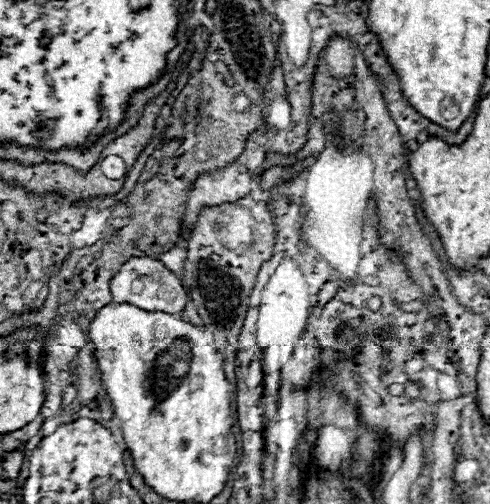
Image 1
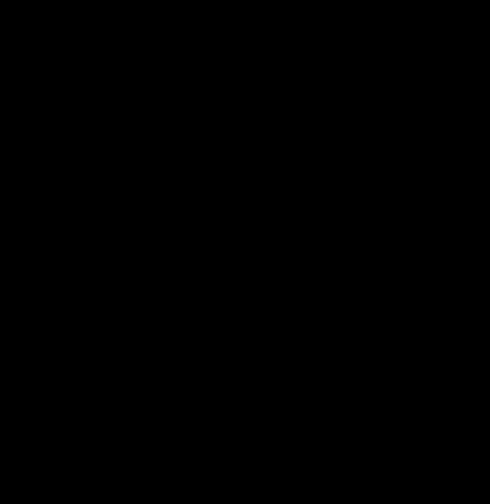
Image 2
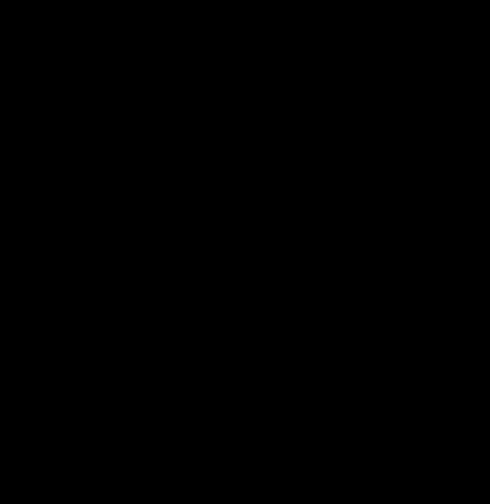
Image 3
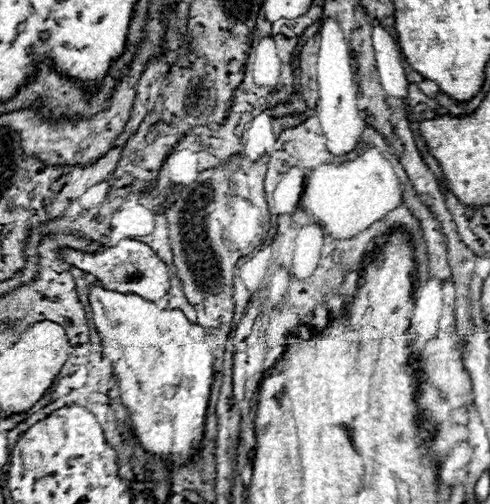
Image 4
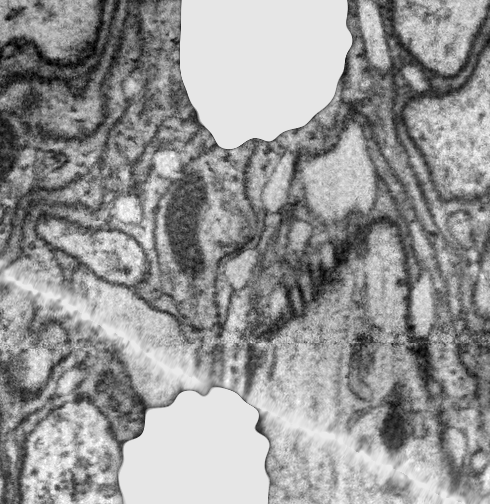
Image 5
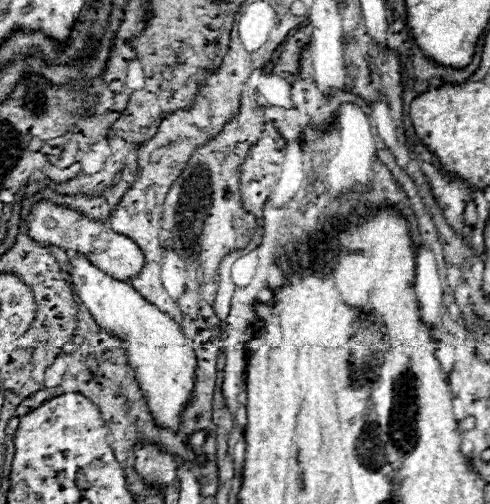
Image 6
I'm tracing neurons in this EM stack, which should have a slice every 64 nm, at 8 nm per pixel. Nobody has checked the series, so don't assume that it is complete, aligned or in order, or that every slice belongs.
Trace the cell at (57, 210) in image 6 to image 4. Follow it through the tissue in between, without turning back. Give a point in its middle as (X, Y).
(129, 267)

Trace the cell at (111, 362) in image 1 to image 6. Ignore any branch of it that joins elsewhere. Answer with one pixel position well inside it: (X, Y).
(165, 366)

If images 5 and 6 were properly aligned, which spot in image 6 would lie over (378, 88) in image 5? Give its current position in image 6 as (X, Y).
(384, 91)

